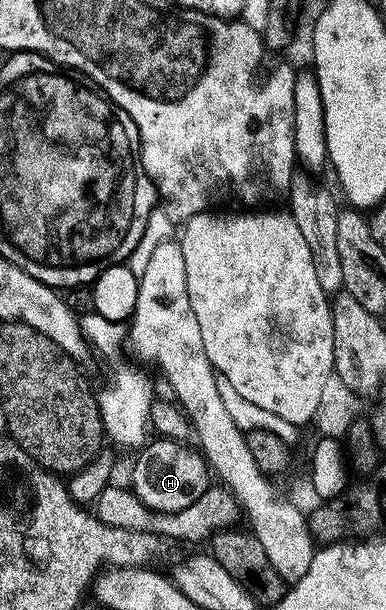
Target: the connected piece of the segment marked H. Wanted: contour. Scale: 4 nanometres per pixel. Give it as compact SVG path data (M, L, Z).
M163 438L153 440L137 453L139 456L132 468L131 491L154 512L175 513L176 510L192 506L210 487L210 471L205 457L199 451L187 450L187 445L179 441Z

